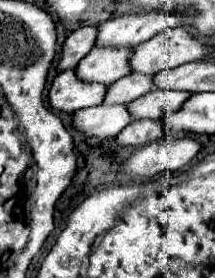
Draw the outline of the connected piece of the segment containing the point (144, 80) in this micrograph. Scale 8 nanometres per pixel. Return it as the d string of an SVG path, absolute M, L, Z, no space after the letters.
M130 73L108 87L104 103L132 103L154 89L154 77L142 73Z

